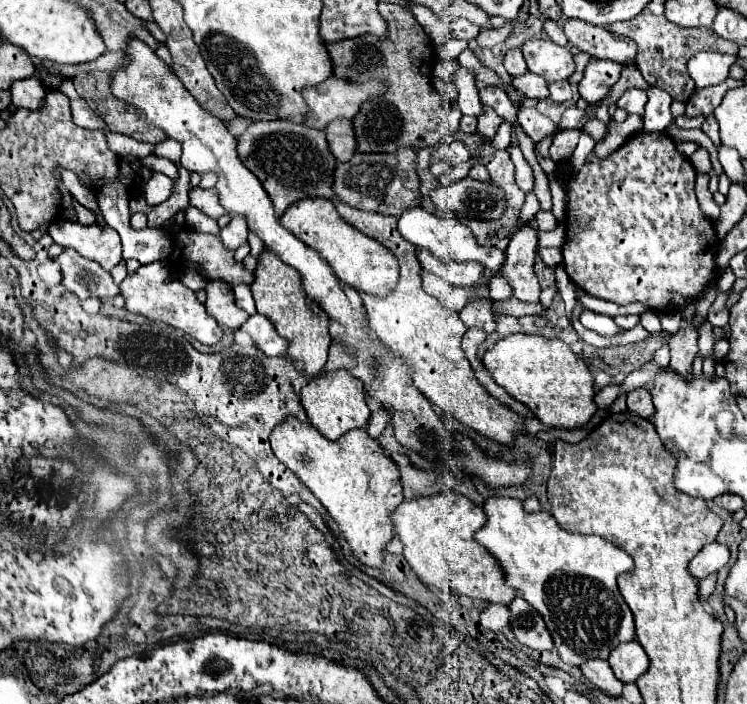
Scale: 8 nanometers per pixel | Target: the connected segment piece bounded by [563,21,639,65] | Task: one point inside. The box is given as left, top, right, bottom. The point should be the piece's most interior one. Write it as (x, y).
(597, 41)

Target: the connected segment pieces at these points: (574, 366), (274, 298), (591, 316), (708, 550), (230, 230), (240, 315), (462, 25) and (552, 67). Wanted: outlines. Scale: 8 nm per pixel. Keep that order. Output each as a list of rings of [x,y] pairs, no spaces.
[[[527,333],[509,335],[497,341],[497,345],[483,355],[483,367],[491,373],[499,387],[503,387],[515,401],[529,407],[531,413],[547,427],[585,427],[597,411],[593,401],[593,375],[585,361],[577,357],[561,339]]]
[[[263,249],[257,261],[255,283],[251,285],[251,291],[257,303],[257,311],[273,321],[281,337],[289,339],[289,351],[285,357],[293,363],[303,361],[303,369],[311,375],[317,375],[327,361],[327,351],[333,339],[329,335],[329,317],[311,297],[305,297],[307,293],[303,291],[301,275],[285,265],[273,251]]]
[[[589,309],[581,311],[581,323],[587,329],[591,329],[591,331],[603,335],[603,337],[613,337],[613,335],[621,333],[621,329],[615,325],[615,321],[611,317],[595,313],[595,311],[589,311]]]
[[[713,541],[713,543],[707,543],[701,549],[701,553],[695,555],[695,559],[689,565],[689,571],[693,573],[693,577],[697,577],[697,581],[701,581],[709,573],[719,571],[727,561],[729,561],[727,545],[723,545],[719,541]]]
[[[235,215],[227,227],[221,229],[221,241],[227,249],[237,249],[241,243],[247,241],[247,221],[243,215]]]
[[[207,281],[205,285],[207,291],[207,311],[215,317],[215,321],[221,327],[229,327],[229,329],[239,329],[245,321],[247,321],[247,313],[243,309],[239,309],[235,305],[235,297],[233,297],[233,287],[227,285],[225,281]]]
[[[457,19],[457,21],[453,21],[453,23],[449,25],[449,31],[451,31],[451,35],[453,35],[455,39],[467,39],[467,41],[477,39],[477,35],[479,35],[479,27],[473,25],[473,23],[467,21],[467,19]]]
[[[531,39],[521,45],[523,57],[531,73],[545,77],[547,81],[569,79],[575,71],[573,55],[567,47],[559,47],[549,39]]]

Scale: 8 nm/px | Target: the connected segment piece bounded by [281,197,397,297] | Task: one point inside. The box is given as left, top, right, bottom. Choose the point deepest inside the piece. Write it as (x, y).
(359, 261)

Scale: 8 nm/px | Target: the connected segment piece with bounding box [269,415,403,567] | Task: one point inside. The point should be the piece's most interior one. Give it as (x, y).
(358, 484)

